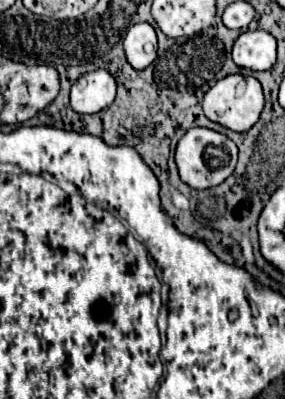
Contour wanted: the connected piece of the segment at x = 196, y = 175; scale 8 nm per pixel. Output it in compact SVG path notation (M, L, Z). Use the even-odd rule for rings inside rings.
M194 127L194 129L188 129L184 137L178 141L174 161L178 165L180 179L186 185L190 185L192 189L210 189L214 185L220 185L226 177L232 175L236 167L236 157L238 157L236 143L230 141L226 135L204 127Z

